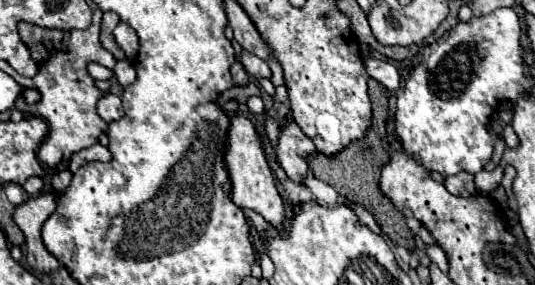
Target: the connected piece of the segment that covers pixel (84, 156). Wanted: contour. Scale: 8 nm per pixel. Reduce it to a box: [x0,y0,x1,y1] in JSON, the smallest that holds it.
[70,143,112,173]

